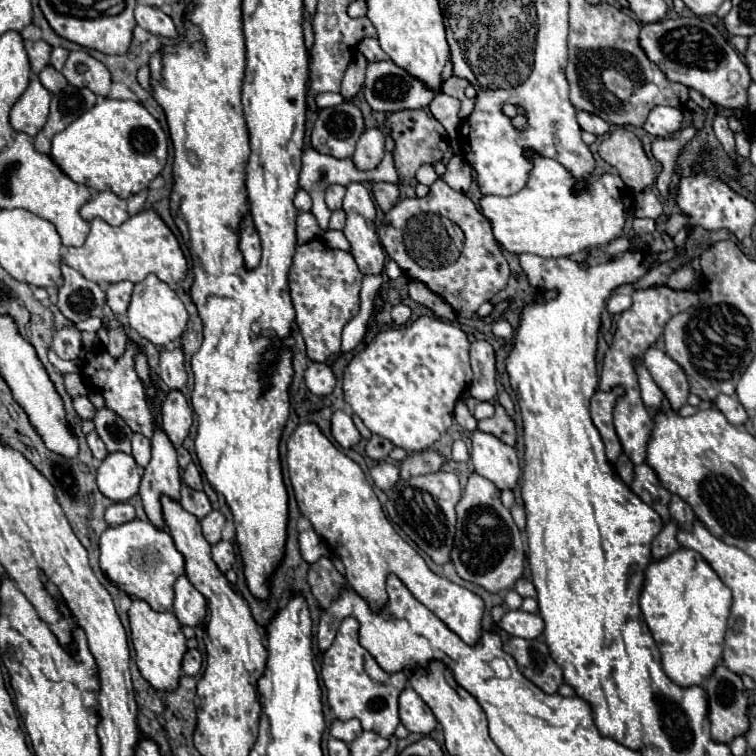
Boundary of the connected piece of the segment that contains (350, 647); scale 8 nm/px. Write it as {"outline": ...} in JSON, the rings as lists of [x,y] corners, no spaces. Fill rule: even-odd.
{"outline":[[[347,617],[339,629],[333,645],[323,653],[321,677],[327,687],[327,701],[341,721],[359,719],[365,731],[373,731],[381,737],[391,737],[399,725],[397,699],[407,685],[407,673],[387,673],[383,671],[375,657],[359,645],[359,621]]]}

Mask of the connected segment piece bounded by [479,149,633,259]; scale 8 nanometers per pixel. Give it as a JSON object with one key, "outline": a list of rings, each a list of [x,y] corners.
{"outline":[[[525,149],[525,157],[531,161],[531,171],[529,171],[529,181],[527,185],[509,197],[499,197],[499,195],[481,195],[479,199],[479,211],[489,219],[493,237],[495,241],[509,253],[533,253],[545,259],[551,257],[569,257],[573,253],[579,253],[589,247],[597,245],[607,245],[609,241],[617,239],[619,233],[625,227],[627,213],[633,205],[633,197],[629,195],[629,189],[623,185],[619,175],[605,173],[601,175],[595,183],[579,187],[579,181],[555,159],[543,157],[531,149]]]}

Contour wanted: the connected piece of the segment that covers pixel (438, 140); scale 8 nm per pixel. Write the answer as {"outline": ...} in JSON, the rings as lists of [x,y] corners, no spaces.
{"outline":[[[403,109],[403,111],[395,111],[391,115],[385,117],[385,127],[389,129],[389,135],[395,141],[395,149],[393,149],[393,159],[395,159],[395,167],[399,173],[399,181],[401,183],[409,183],[409,179],[415,177],[415,171],[425,165],[425,163],[435,163],[435,161],[443,161],[447,163],[453,157],[453,151],[449,147],[449,139],[445,133],[445,127],[427,115],[425,109]]]}

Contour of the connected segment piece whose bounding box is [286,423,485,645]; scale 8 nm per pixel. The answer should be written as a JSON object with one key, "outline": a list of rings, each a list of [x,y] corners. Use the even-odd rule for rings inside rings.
{"outline":[[[315,423],[299,425],[289,437],[287,449],[289,479],[301,515],[311,521],[315,533],[343,561],[347,583],[369,603],[371,611],[379,613],[387,605],[389,597],[385,591],[385,581],[389,575],[397,575],[409,593],[419,603],[429,607],[429,611],[433,611],[453,633],[457,633],[467,645],[477,645],[483,633],[483,599],[473,591],[435,575],[427,567],[425,559],[397,535],[361,467],[339,451]]]}

